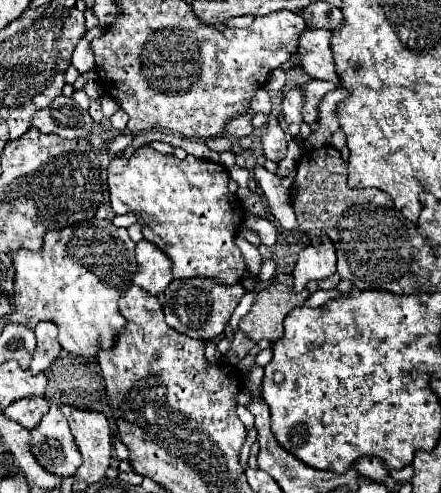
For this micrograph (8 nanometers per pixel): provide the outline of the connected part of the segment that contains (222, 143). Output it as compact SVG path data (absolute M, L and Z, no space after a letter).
M217 136L217 138L209 138L205 140L207 148L213 150L213 152L225 152L225 150L231 150L231 142L225 138L225 136Z

